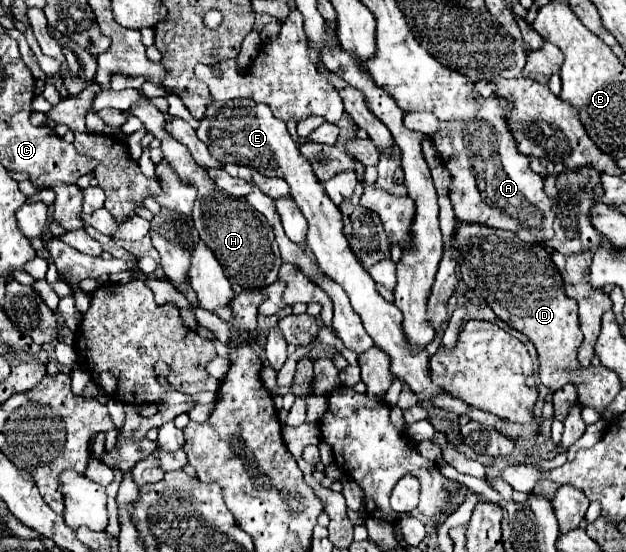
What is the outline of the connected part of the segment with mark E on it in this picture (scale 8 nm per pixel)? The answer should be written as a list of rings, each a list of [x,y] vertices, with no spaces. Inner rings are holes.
[[[232,99],[224,101],[224,109],[218,107],[218,101],[210,101],[206,107],[206,115],[200,121],[198,139],[204,141],[212,153],[222,165],[234,163],[234,165],[246,165],[262,175],[268,177],[282,177],[290,185],[290,195],[296,201],[298,209],[308,221],[308,235],[306,235],[306,247],[314,253],[318,267],[332,277],[350,297],[352,309],[360,315],[362,325],[366,333],[374,339],[376,347],[382,349],[390,357],[390,373],[402,381],[408,383],[408,387],[418,393],[418,397],[424,401],[424,397],[432,397],[432,393],[440,393],[436,385],[430,381],[430,355],[428,353],[408,353],[408,345],[404,341],[404,333],[400,333],[400,309],[396,309],[394,303],[380,297],[376,291],[374,279],[364,271],[364,267],[356,261],[354,253],[348,249],[348,241],[342,233],[342,215],[336,205],[328,199],[324,193],[320,181],[316,179],[310,161],[300,153],[296,141],[288,133],[288,127],[284,121],[276,119],[268,105],[252,101],[252,99]],[[342,243],[342,253],[334,253]]]

